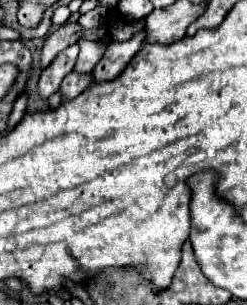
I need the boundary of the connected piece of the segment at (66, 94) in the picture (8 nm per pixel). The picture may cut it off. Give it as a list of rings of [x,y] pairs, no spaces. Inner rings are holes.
[[[76,71],[68,73],[60,85],[60,93],[62,93],[62,101],[70,101],[74,97],[78,97],[86,87],[90,85],[90,73],[88,75],[80,75]]]

